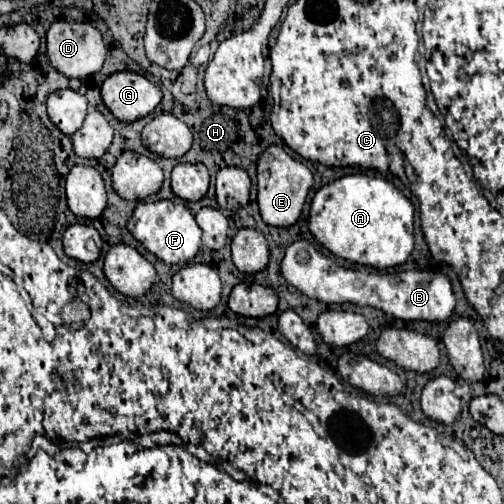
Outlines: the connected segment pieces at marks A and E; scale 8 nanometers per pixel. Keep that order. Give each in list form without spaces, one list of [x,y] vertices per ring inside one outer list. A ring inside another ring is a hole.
[[[348,174],[322,186],[312,198],[308,222],[326,250],[362,266],[400,266],[414,250],[414,204],[380,176]]]
[[[270,146],[258,160],[258,206],[260,216],[270,226],[294,226],[304,210],[308,192],[314,186],[312,172],[280,146]]]

